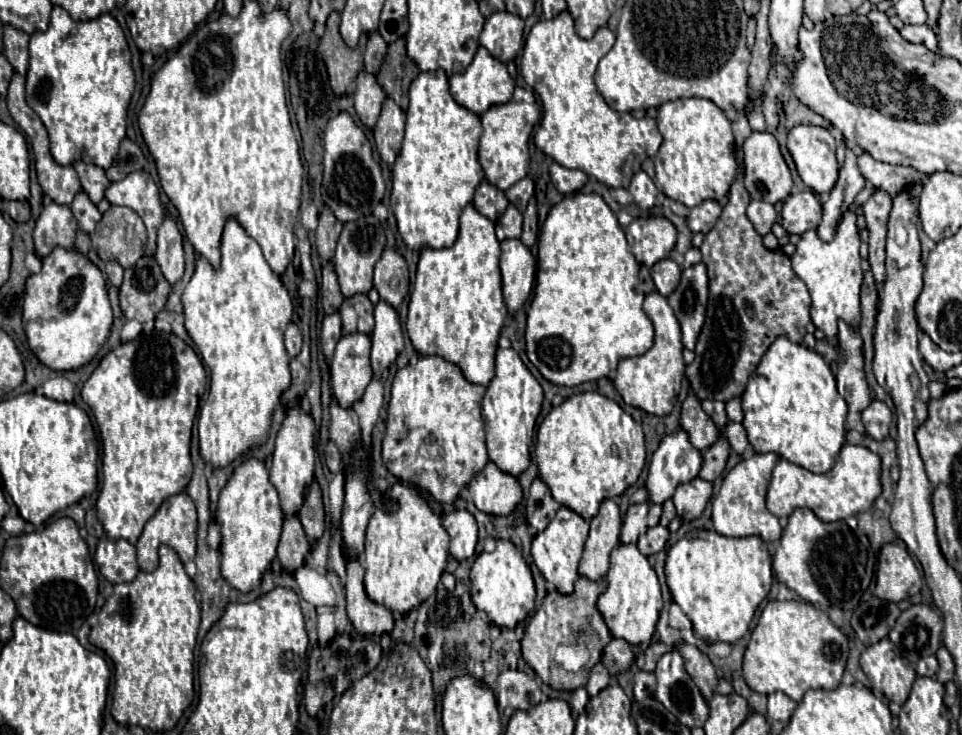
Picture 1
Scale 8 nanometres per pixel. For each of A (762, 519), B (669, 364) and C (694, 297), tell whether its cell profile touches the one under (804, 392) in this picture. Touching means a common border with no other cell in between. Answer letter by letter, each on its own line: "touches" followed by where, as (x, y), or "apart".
A: touches (767, 452)
B: apart
C: apart

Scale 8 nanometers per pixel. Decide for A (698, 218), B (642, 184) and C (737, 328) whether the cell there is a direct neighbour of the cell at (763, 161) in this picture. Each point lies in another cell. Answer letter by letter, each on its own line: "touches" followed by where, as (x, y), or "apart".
A: apart
B: apart
C: touches (745, 186)

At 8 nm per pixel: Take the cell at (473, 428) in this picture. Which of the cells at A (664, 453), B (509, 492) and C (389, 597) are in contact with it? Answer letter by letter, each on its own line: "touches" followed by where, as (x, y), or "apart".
A: apart
B: touches (476, 476)
C: touches (409, 486)

